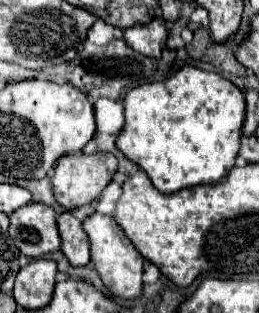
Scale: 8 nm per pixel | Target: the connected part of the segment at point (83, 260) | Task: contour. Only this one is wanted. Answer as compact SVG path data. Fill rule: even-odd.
M70 212L58 216L58 232L62 240L62 252L72 266L86 266L90 262L90 242L82 230L82 222L76 220Z

